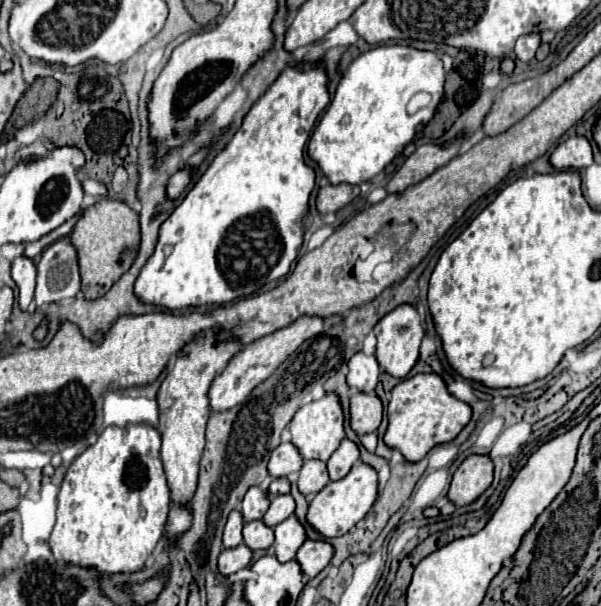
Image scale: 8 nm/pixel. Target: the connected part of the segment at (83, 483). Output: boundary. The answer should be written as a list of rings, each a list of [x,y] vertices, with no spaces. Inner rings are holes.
[[[130,424],[126,428],[108,426],[96,444],[88,446],[66,470],[58,492],[56,524],[48,538],[56,560],[98,568],[100,574],[142,570],[146,558],[164,536],[164,524],[170,510],[170,490],[160,462],[160,432],[150,424]]]

